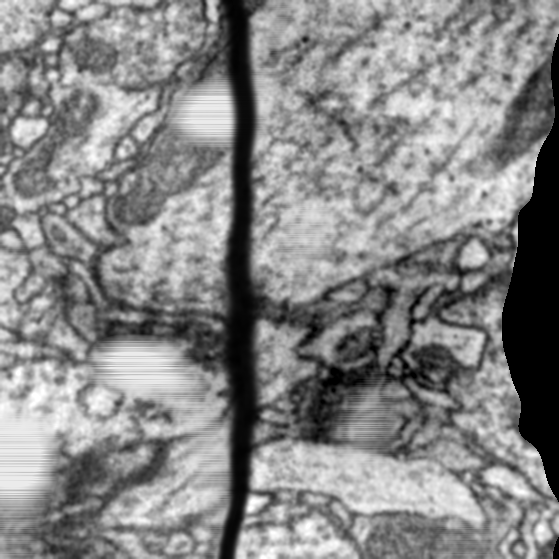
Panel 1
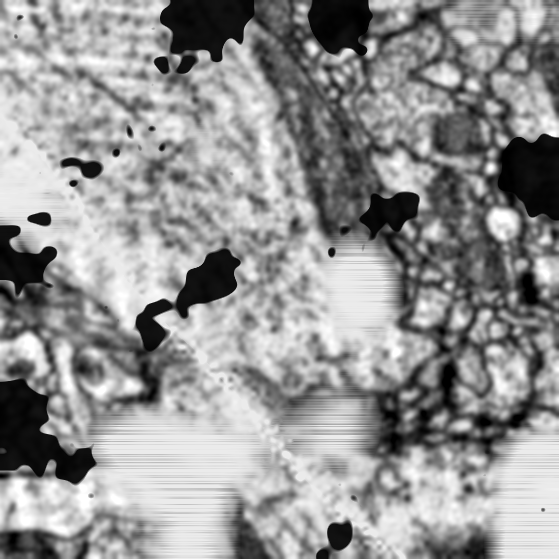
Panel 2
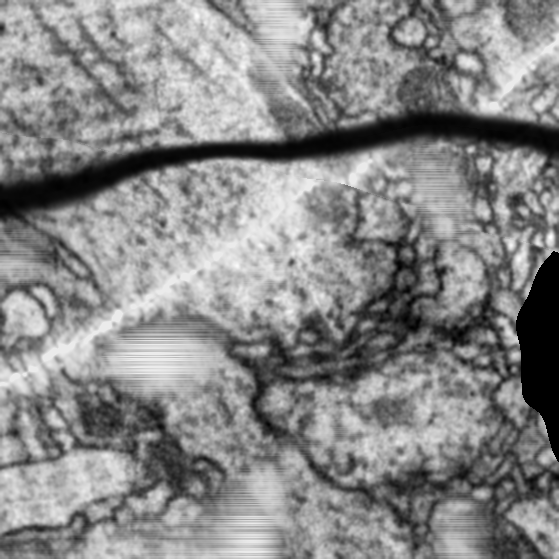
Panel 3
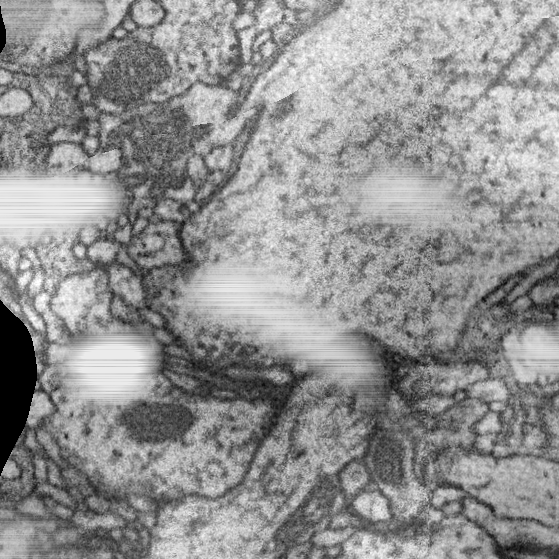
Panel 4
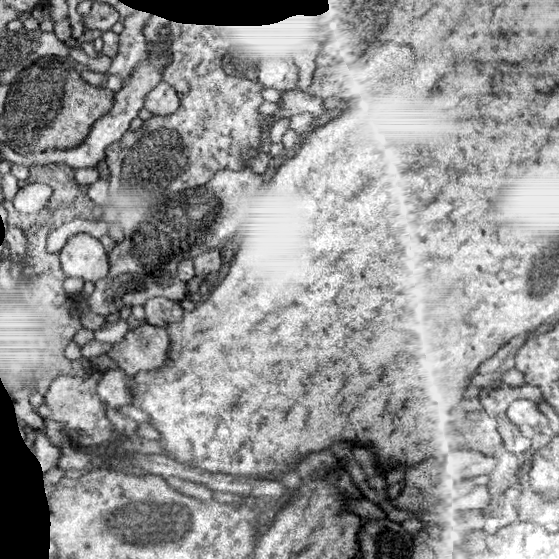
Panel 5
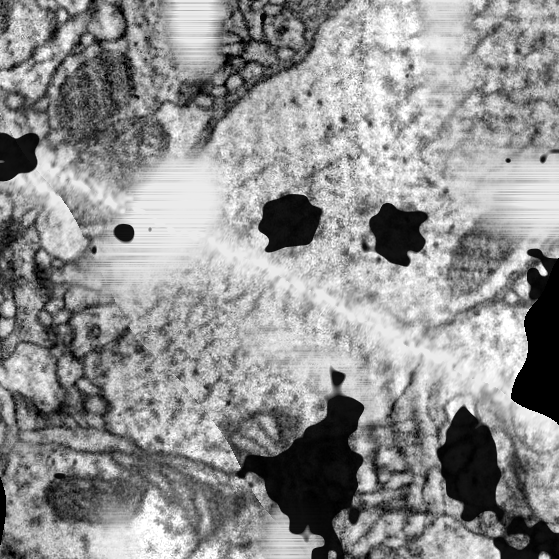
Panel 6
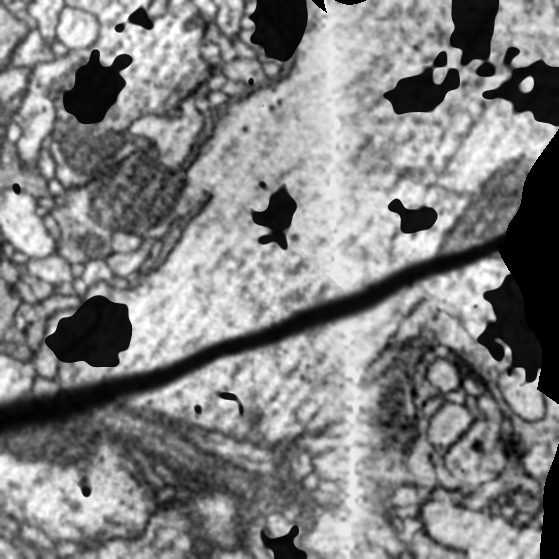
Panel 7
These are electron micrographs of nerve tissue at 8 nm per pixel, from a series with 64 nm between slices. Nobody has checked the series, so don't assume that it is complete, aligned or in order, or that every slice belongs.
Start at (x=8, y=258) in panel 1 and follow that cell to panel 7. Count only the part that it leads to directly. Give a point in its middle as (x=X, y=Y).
(x=9, y=386)

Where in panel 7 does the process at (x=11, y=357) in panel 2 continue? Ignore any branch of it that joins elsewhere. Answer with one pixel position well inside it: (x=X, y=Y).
(x=441, y=374)

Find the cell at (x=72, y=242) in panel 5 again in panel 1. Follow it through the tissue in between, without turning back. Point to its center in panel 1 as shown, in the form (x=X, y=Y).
(x=24, y=130)

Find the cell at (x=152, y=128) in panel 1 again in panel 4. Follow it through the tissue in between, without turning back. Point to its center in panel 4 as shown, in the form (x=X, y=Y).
(x=220, y=158)

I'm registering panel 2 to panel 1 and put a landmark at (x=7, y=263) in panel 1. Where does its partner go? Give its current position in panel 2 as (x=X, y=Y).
(x=499, y=357)

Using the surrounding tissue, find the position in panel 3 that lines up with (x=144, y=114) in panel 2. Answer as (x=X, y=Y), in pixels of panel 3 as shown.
(x=116, y=117)

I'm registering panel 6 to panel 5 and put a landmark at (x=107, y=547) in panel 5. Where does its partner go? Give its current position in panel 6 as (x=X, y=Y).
(x=55, y=519)

